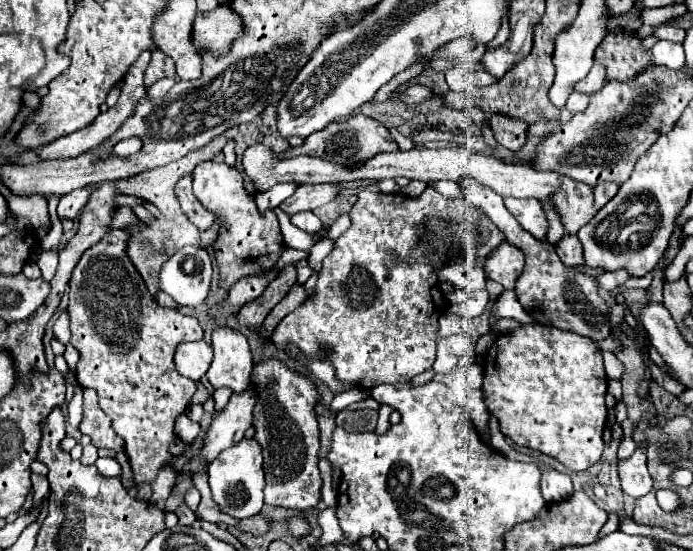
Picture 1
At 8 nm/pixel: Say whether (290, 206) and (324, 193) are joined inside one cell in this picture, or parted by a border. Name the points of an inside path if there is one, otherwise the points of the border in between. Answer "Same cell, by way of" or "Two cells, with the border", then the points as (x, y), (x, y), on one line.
Same cell, by way of (307, 199)

